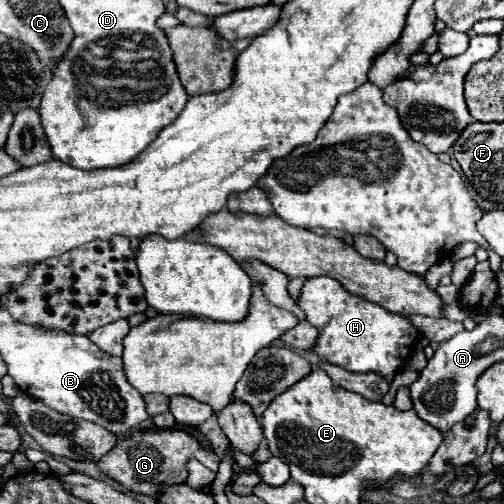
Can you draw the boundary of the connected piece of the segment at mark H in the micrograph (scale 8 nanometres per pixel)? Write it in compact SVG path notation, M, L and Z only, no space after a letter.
M315 276L315 278L307 278L303 288L301 288L301 294L299 294L299 308L305 312L305 318L317 328L319 332L319 338L313 346L313 354L317 354L323 362L329 362L329 364L335 364L335 366L341 366L349 372L381 372L387 380L393 380L395 372L407 362L409 354L413 352L413 346L419 338L419 332L417 328L413 328L403 316L399 314L393 314L393 312L387 312L385 308L361 298L361 296L355 296L355 294L349 294L341 288L341 284L337 284L337 280L329 278L329 276Z

